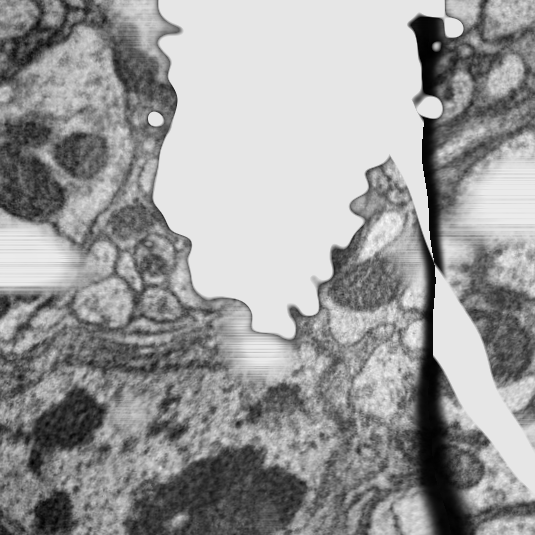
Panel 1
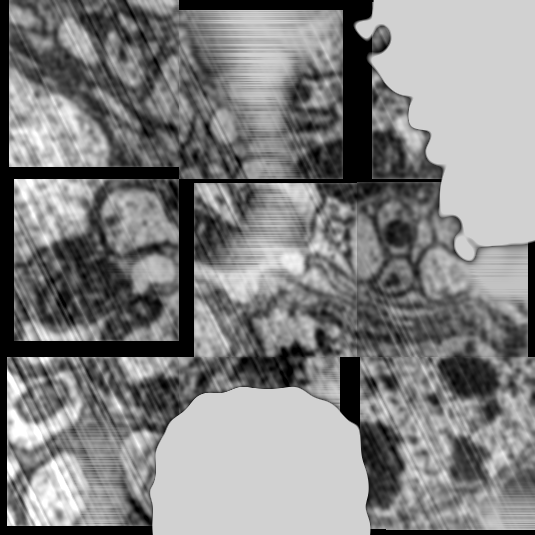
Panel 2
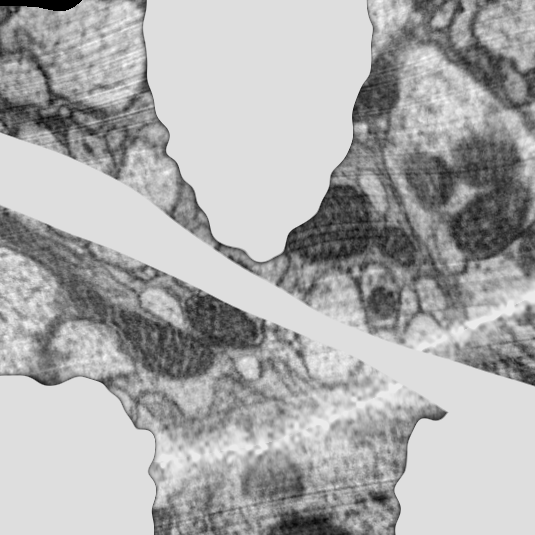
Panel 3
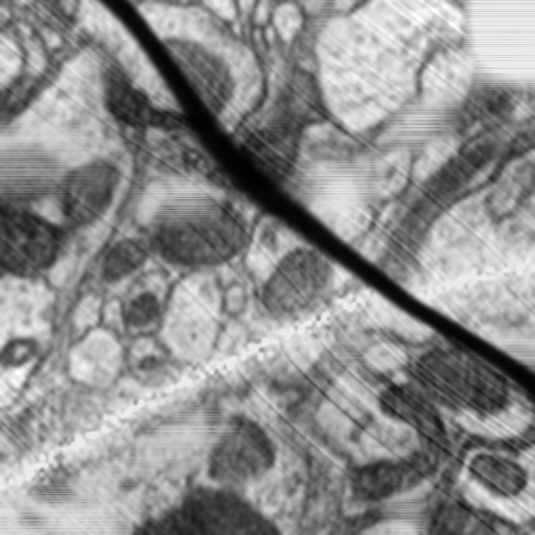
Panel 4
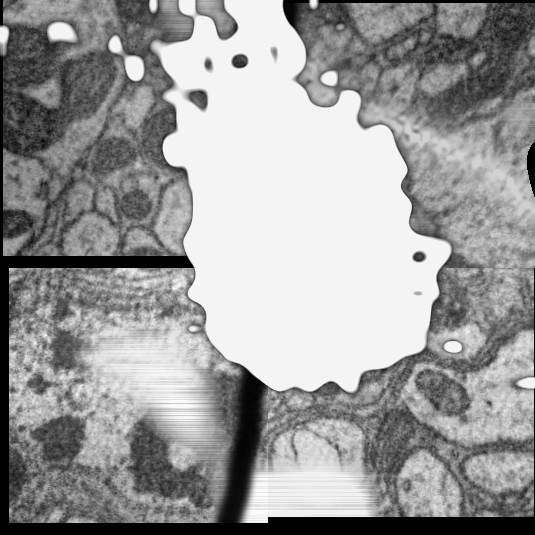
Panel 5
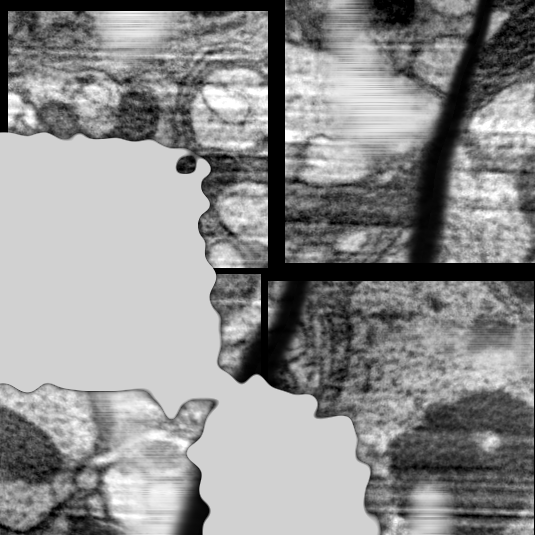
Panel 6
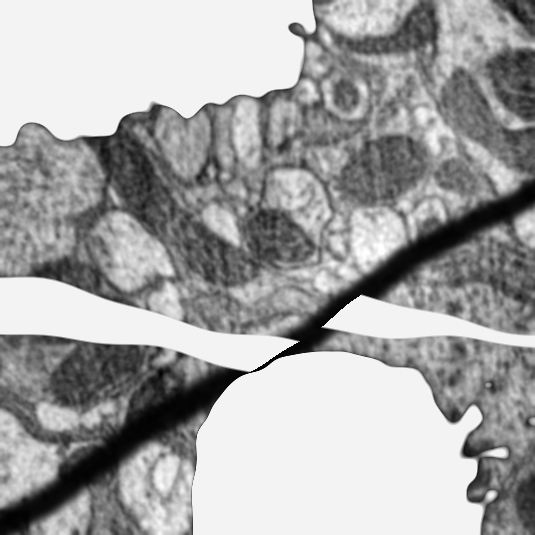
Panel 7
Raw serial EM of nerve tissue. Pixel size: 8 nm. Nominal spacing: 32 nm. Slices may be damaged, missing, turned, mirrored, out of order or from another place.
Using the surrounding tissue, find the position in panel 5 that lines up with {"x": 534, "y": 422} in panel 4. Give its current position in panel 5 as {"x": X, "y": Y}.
{"x": 486, "y": 345}

